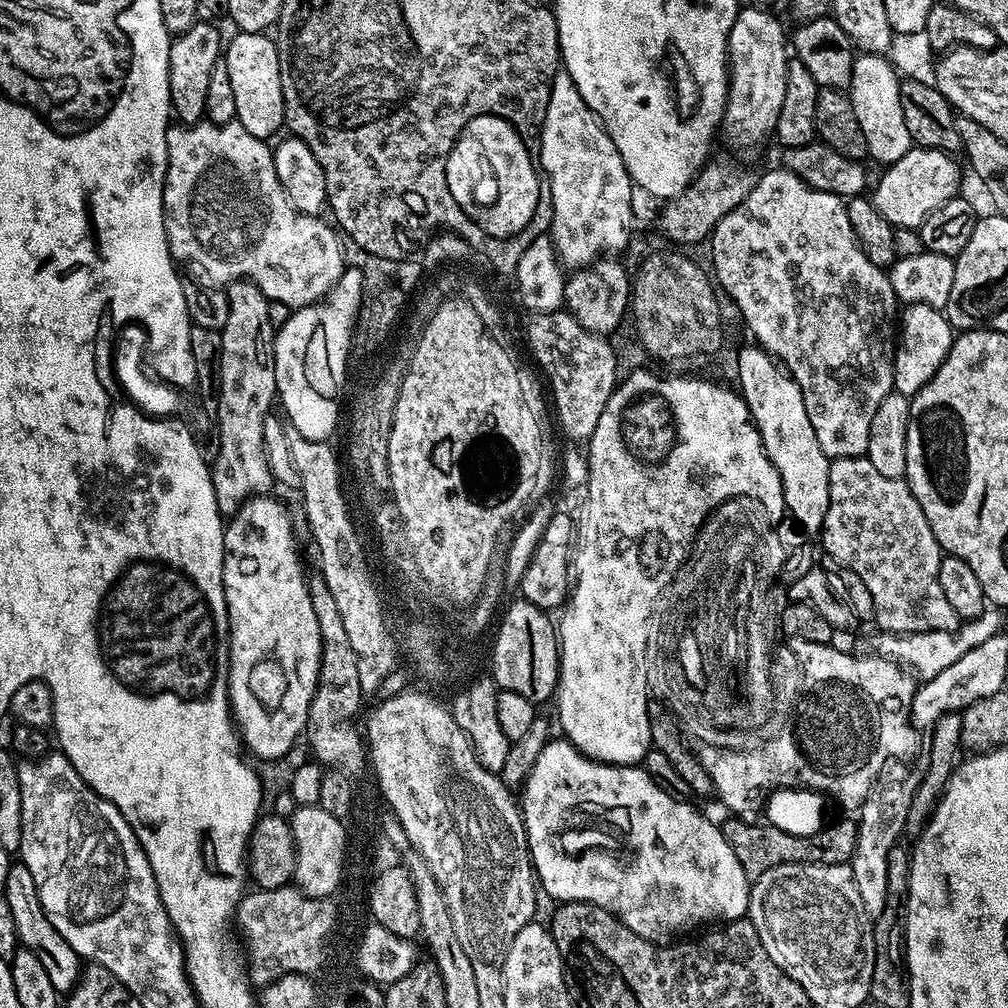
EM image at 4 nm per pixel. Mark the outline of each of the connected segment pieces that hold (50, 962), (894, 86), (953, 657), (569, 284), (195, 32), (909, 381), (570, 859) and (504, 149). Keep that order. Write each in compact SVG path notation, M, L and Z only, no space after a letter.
M23 862L9 863L2 898L6 906L10 906L14 917L14 930L18 930L18 938L22 947L33 952L38 957L38 962L42 962L42 967L46 969L46 974L50 977L50 982L56 992L71 993L76 983L80 981L82 958L70 946L70 942L66 942L66 938L62 938L58 930L54 930L38 898L38 886L34 886L34 878L30 875L30 870L26 870Z
M861 53L853 59L848 93L851 106L857 115L862 134L866 137L868 156L882 166L897 161L913 147L901 106L901 77L887 57L879 53Z
M986 608L982 615L975 620L963 621L959 628L950 631L930 631L913 633L885 633L880 632L873 640L873 651L880 656L884 656L895 661L901 667L910 669L919 679L925 680L940 674L942 670L953 662L958 662L959 658L969 653L975 646L980 646L980 640L986 642L984 636L990 638L999 635L996 628L996 616L1000 610L996 608Z
M601 258L585 268L577 268L564 281L564 308L586 330L607 337L630 312L632 285L627 272L616 258Z
M198 22L186 30L186 34L175 37L168 45L168 85L170 86L170 98L172 99L172 112L181 125L198 124L205 119L206 89L210 87L210 74L214 66L222 58L222 40L220 44L220 32L212 24Z
M926 304L907 305L898 320L893 389L909 398L915 396L918 390L922 390L922 386L930 382L930 378L934 378L934 374L938 374L938 366L942 366L953 339L954 329L941 309Z
M553 739L540 751L534 766L528 771L528 777L524 780L522 791L518 796L518 803L524 818L524 833L532 855L532 867L539 887L544 888L546 894L550 894L556 902L577 900L598 906L618 917L625 926L634 930L634 934L653 942L671 941L675 937L672 936L675 932L684 932L691 924L708 924L711 920L720 920L716 922L739 920L747 913L750 877L746 874L746 870L742 870L742 862L738 862L738 854L734 854L719 823L711 824L695 808L695 803L670 798L670 794L663 792L649 778L643 767L601 764L591 760L583 752L579 752L573 744L568 743L567 739L559 739Z
M477 114L459 132L446 162L450 194L461 209L497 239L510 238L522 231L537 209L539 176L533 155L508 120Z

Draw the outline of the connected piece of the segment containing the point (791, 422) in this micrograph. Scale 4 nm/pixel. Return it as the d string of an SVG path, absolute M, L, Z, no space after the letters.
M751 347L742 349L736 356L738 391L750 410L774 470L778 470L778 478L782 478L787 515L792 515L806 531L819 534L824 528L826 506L830 506L830 458L818 446L798 382L763 348Z

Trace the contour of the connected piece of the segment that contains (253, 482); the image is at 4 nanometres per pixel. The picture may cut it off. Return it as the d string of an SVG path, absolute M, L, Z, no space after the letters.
M236 280L227 285L230 315L226 326L220 329L222 354L218 369L218 410L214 414L220 431L220 445L216 448L216 461L211 461L214 498L220 515L231 516L248 500L271 493L272 464L268 461L268 444L264 441L264 423L268 411L277 403L276 346L278 332L272 329L270 302L249 280Z

